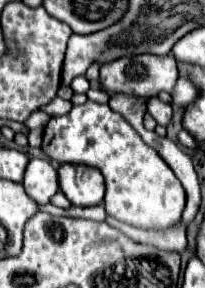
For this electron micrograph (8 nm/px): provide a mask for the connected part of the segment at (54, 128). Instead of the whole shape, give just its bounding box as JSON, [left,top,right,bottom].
[41,100,185,230]

